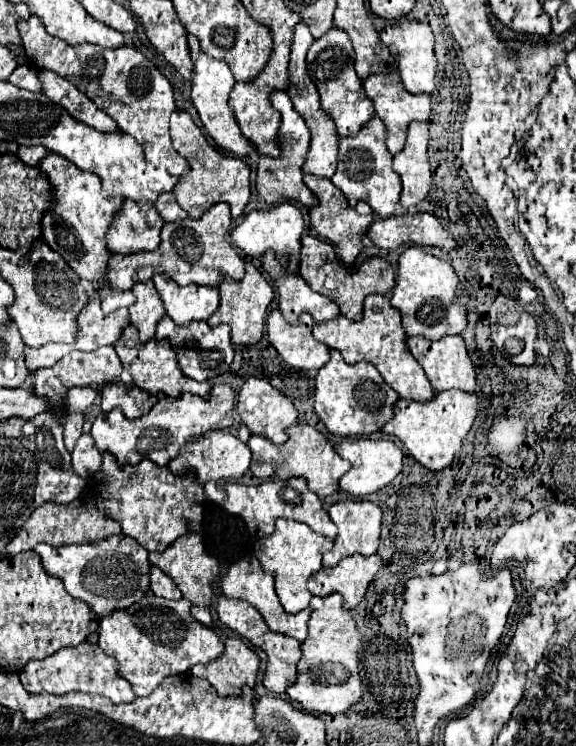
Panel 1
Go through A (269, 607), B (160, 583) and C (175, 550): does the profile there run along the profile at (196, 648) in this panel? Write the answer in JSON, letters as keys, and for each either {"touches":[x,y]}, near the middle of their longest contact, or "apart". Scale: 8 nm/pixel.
{"A":"apart","B":{"touches":[163,597]},"C":{"touches":[193,616]}}

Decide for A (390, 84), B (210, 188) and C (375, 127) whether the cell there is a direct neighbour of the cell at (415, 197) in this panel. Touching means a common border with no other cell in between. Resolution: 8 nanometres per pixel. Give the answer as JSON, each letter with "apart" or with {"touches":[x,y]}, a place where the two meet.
{"A":{"touches":[406,133]},"B":"apart","C":{"touches":[399,178]}}

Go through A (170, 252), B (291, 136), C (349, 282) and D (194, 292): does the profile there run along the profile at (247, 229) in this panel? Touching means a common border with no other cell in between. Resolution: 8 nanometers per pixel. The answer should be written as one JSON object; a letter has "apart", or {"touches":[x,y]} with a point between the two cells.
{"A":{"touches":[232,242]},"B":{"touches":[282,202]},"C":{"touches":[299,254]},"D":"apart"}

